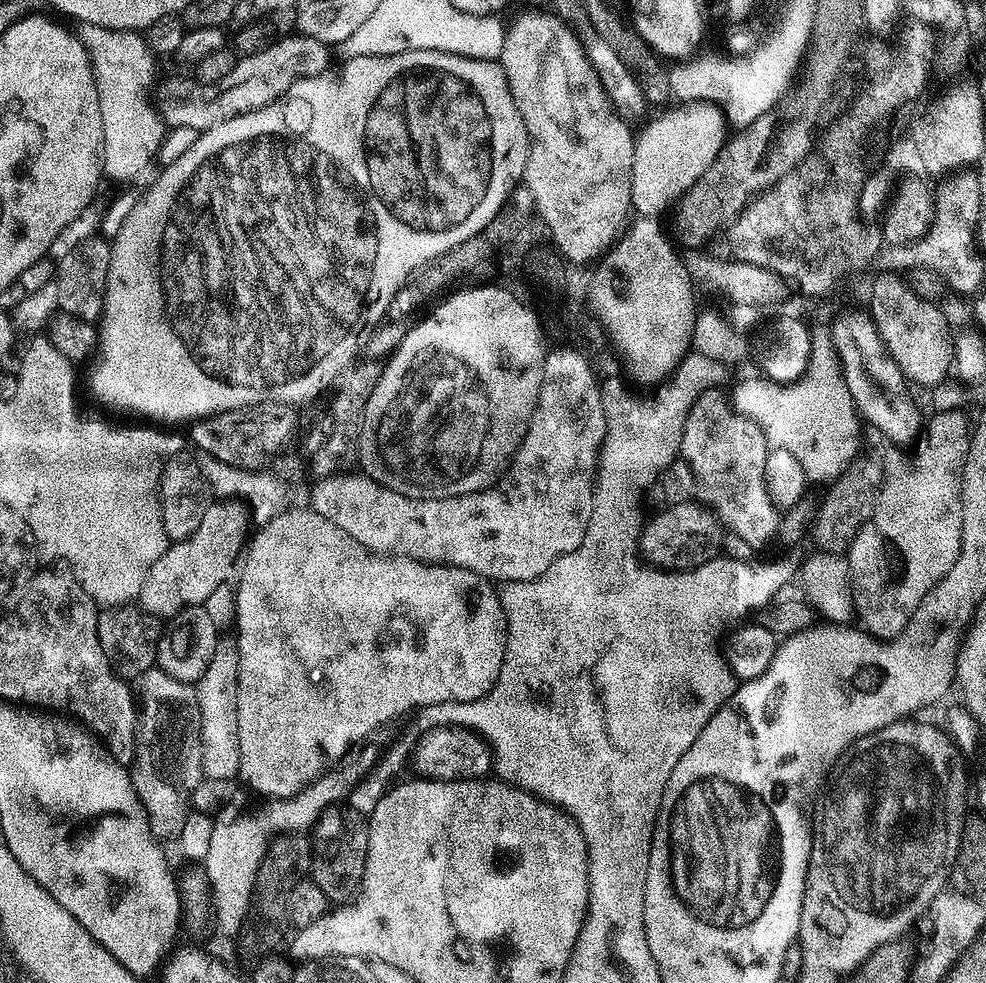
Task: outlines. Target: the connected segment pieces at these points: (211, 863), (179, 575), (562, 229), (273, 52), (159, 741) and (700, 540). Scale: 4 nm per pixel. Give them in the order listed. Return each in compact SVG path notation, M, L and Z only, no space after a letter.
M344 768L341 772L332 772L329 776L321 775L310 784L305 784L301 792L294 796L272 798L261 808L248 812L245 816L236 816L225 824L216 822L210 839L209 853L202 864L208 870L208 881L212 884L214 901L214 920L228 932L239 933L242 924L239 920L247 917L252 902L252 888L256 884L256 872L264 856L268 853L268 845L281 834L300 834L311 829L325 808L333 802L340 802L347 797L355 786L358 773L352 768Z
M236 498L209 503L206 514L202 514L202 522L198 522L198 530L194 530L188 540L169 543L158 562L150 566L150 574L146 574L146 582L142 582L139 607L151 616L171 618L179 616L183 608L208 602L204 600L210 599L223 586L224 579L231 574L232 567L234 572L245 551L250 536L247 511L249 509Z
M552 10L524 12L507 25L498 63L504 69L508 89L528 131L528 161L523 183L528 184L528 192L552 235L551 243L565 261L595 261L621 235L624 219L632 208L632 167L637 137L615 112L617 109L608 99L608 92L579 35L571 30L570 24Z
M293 34L258 54L237 59L234 70L230 70L222 82L203 84L194 78L172 76L155 85L156 115L169 129L193 128L193 133L199 134L230 118L265 108L287 94L294 82L329 71L328 52L329 45L309 36Z
M159 666L146 670L146 674L142 674L134 681L134 703L138 709L136 713L136 757L133 758L130 765L132 774L132 785L138 794L138 798L143 802L144 809L148 815L148 825L153 836L157 841L165 842L171 838L179 837L183 828L183 823L190 811L190 801L192 799L192 791L199 786L202 781L202 773L204 771L204 763L202 762L202 742L200 741L200 707L198 706L198 698L196 697L196 689L191 684L186 684L181 680L170 678L170 674L166 674Z
M689 502L657 511L655 515L649 524L647 521L643 525L638 541L639 555L644 555L649 565L660 570L694 570L699 564L717 559L722 548L722 528L707 508Z

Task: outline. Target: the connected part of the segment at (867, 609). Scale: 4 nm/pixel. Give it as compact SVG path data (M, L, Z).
M869 522L860 527L846 553L855 615L858 620L860 616L859 623L868 635L875 636L878 640L893 640L898 634L902 634L909 617L909 613L896 603L895 591L890 590L893 580L892 560L888 557L888 550L890 551L889 541L876 529L875 523Z

